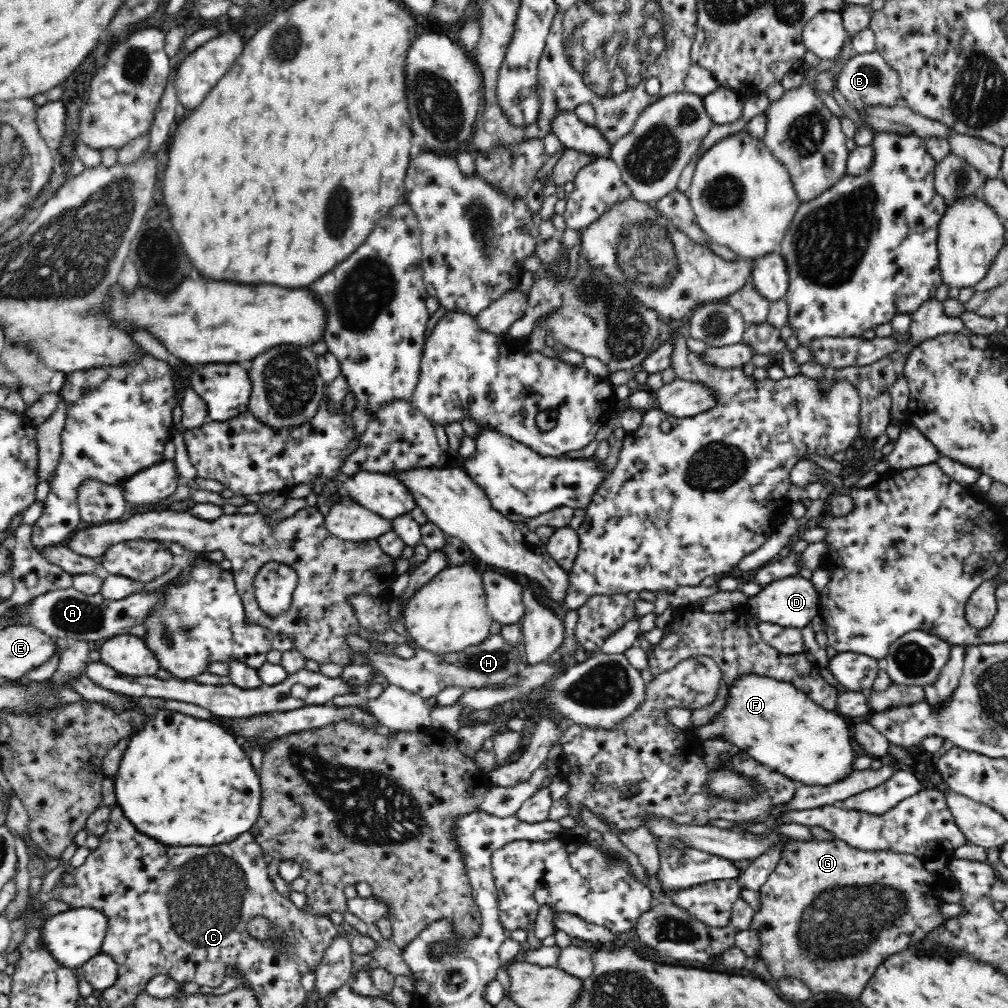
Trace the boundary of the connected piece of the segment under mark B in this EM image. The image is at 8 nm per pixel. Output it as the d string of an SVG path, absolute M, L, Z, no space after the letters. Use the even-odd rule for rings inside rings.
M878 53L853 54L840 66L835 77L836 90L858 113L864 112L866 106L896 106L902 103L898 75L886 65L886 61Z

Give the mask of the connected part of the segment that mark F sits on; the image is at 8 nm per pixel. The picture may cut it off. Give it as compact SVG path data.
M742 674L728 687L724 706L709 723L696 728L695 734L702 741L722 738L736 751L746 753L760 764L799 784L824 786L845 779L851 773L852 760L862 754L851 738L849 728L849 719L834 710L826 710L793 684L758 674Z

